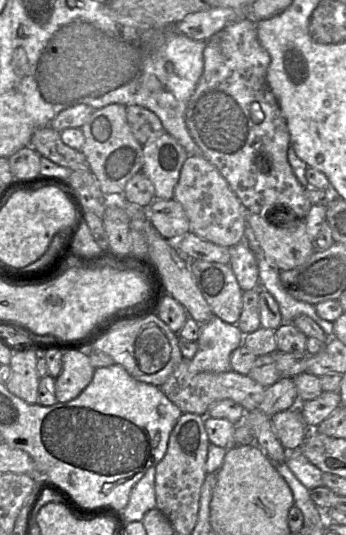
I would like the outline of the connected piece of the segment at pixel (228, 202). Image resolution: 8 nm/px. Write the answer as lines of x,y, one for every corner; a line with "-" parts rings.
188,156
181,168
173,199
184,208
190,232
204,240
232,247
245,238
247,224
244,205
217,168
204,157

